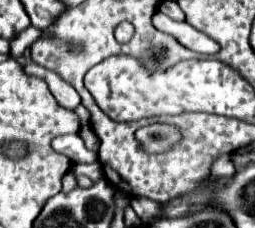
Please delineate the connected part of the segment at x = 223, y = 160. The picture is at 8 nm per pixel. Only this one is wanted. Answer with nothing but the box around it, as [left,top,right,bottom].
[211,154,233,176]

